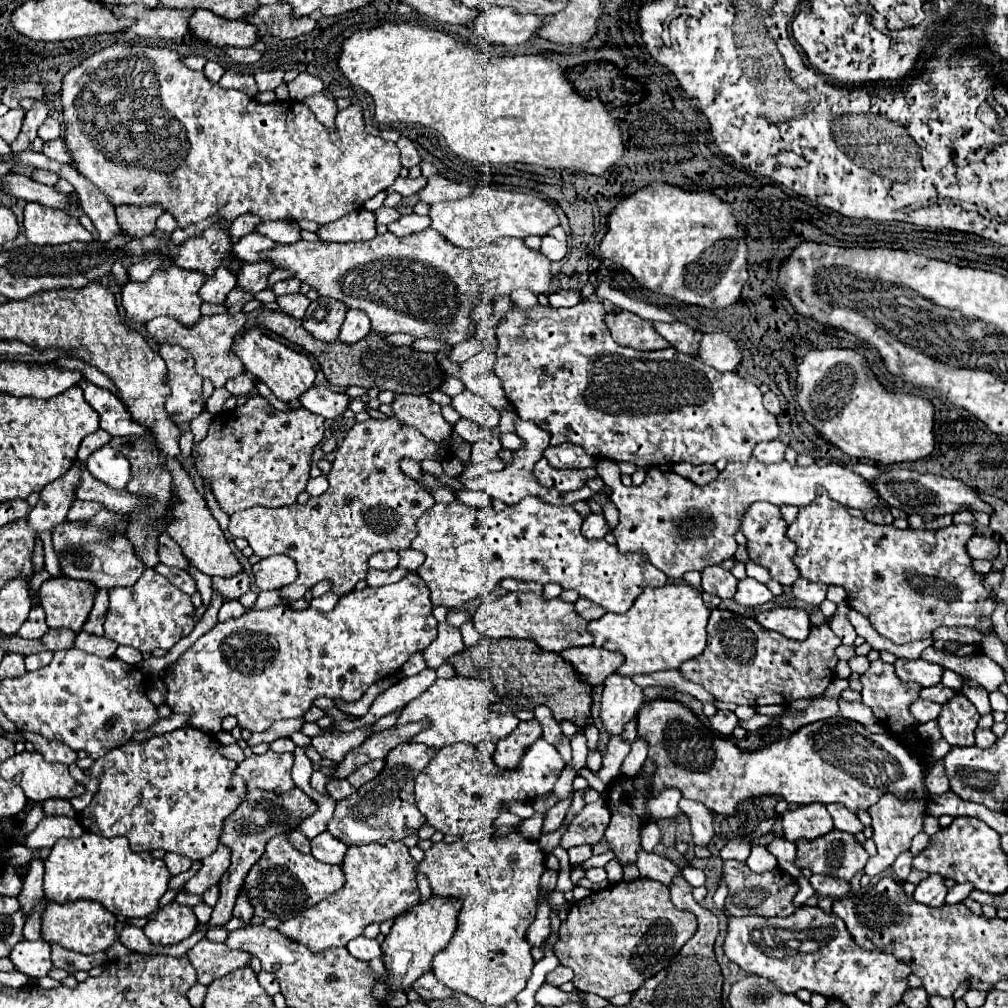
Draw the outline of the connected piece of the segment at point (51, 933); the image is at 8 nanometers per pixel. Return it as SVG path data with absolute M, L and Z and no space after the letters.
M47 901L43 913L41 913L41 939L47 943L63 945L65 949L79 951L79 953L97 953L105 951L115 939L115 915L103 909L97 901L73 901L73 903L53 903Z

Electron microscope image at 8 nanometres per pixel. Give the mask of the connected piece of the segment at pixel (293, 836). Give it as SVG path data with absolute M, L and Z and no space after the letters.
M293 829L293 831L289 833L289 843L291 843L297 851L301 851L301 853L309 853L309 851L311 851L309 839L301 833L301 829Z

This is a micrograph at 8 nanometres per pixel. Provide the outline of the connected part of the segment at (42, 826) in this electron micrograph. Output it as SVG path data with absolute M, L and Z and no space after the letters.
M43 817L43 821L37 825L37 829L27 837L25 845L27 847L53 847L57 839L61 837L79 837L83 833L83 827L79 825L77 817L67 819L67 817Z

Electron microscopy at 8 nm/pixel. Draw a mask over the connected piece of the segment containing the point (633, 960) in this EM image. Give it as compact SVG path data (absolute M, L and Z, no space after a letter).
M651 879L621 881L573 903L573 907L569 909L569 917L561 923L555 955L559 963L571 967L575 965L575 989L589 991L609 999L623 991L635 993L647 979L665 969L669 961L681 951L685 941L695 933L695 929L697 921L693 913L675 909L675 905L671 905L669 887L659 885L659 881Z

